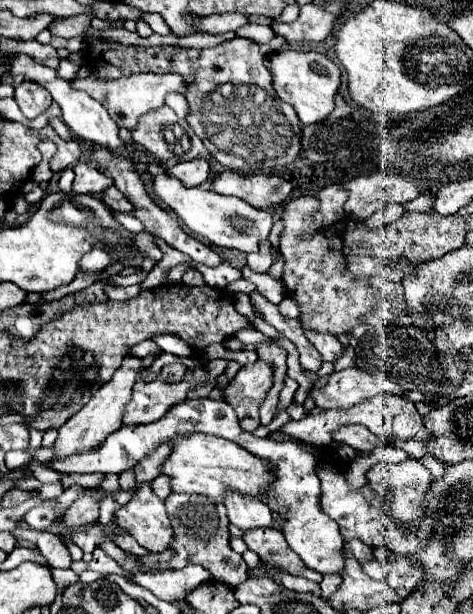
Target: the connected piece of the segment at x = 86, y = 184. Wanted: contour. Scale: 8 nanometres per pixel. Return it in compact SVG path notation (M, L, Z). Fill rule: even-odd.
M78 163L74 167L74 193L84 193L84 195L100 195L104 189L108 189L112 183L112 179L108 179L104 173L100 173L98 169L86 165L86 163Z

